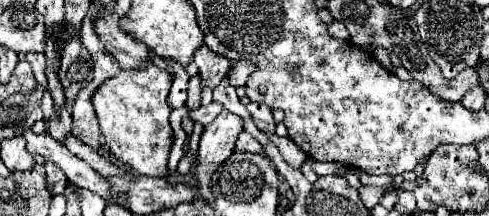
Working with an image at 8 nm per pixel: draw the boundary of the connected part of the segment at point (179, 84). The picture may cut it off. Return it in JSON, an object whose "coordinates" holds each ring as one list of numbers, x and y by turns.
{"coordinates":[[172,62,172,66,174,66,176,76,174,76,174,84,172,84,172,88,170,88,168,104,170,104,172,108,182,108,184,102,186,102,186,82,188,82,188,74,186,74,186,70,184,70,180,64]]}

